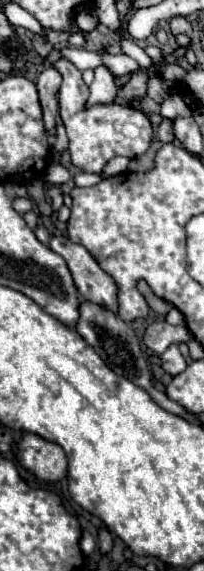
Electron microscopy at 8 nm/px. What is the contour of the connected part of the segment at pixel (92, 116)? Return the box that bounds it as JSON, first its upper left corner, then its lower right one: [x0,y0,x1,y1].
[51,59,153,173]

